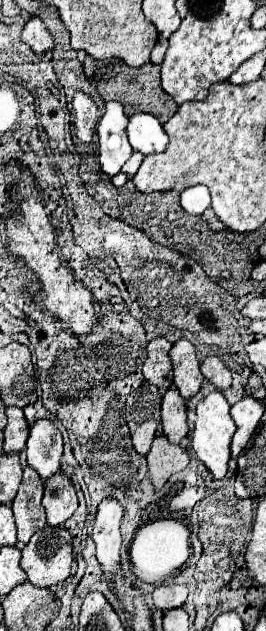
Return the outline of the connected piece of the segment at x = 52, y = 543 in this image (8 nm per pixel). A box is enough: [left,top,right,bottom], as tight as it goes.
[21,526,71,588]

